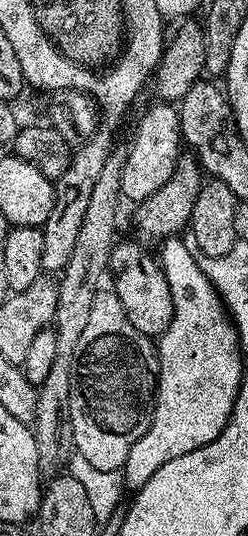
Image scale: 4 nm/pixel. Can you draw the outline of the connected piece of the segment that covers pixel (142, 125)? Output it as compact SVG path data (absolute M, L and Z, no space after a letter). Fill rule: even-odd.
M161 100L155 103L155 106L150 106L143 112L142 119L134 130L134 139L128 142L124 172L120 176L122 196L127 203L137 204L152 196L152 192L160 192L160 188L164 188L164 184L168 184L168 180L174 175L178 160L184 154L177 105Z

